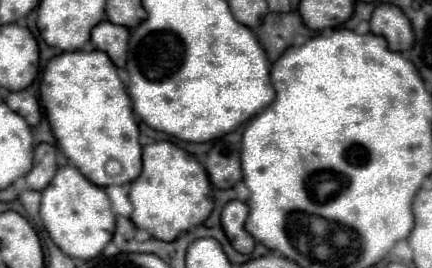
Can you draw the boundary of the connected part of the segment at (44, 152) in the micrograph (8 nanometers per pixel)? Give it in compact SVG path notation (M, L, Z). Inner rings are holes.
M44 143L38 145L32 171L24 177L28 189L42 191L50 183L56 169L58 169L56 167L56 147L50 147L50 145L44 145Z

